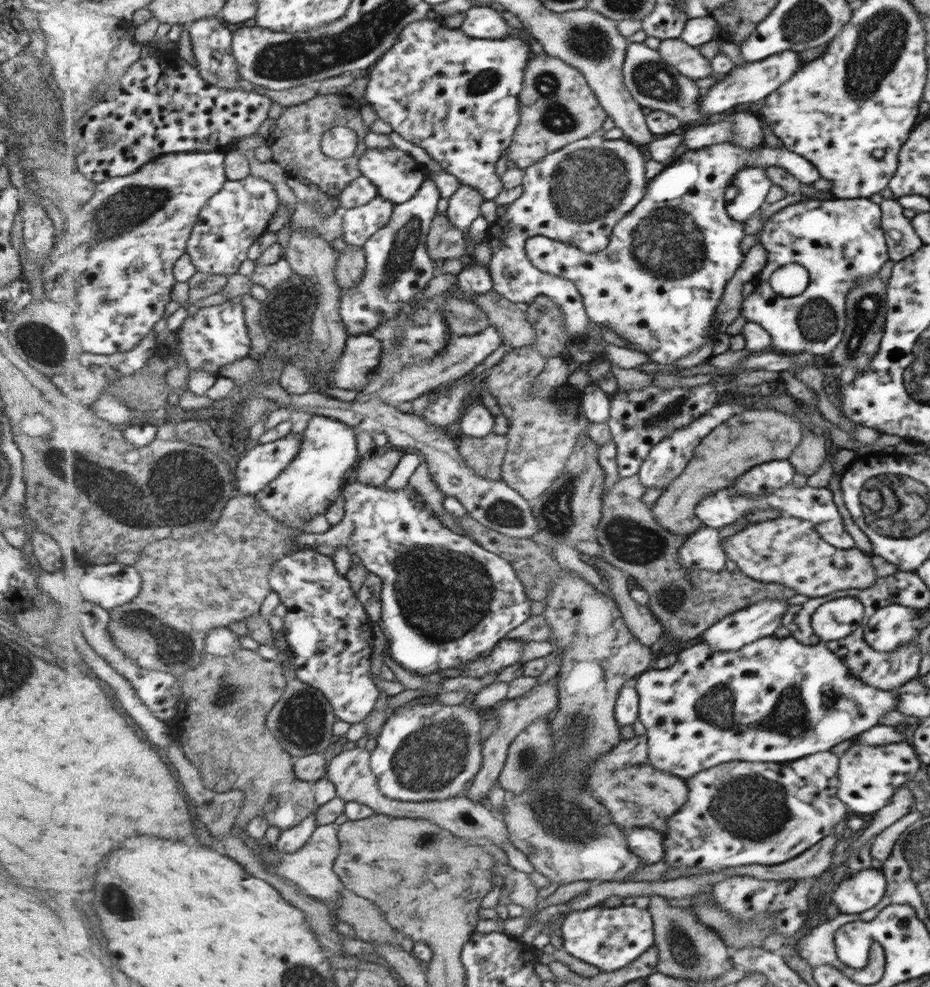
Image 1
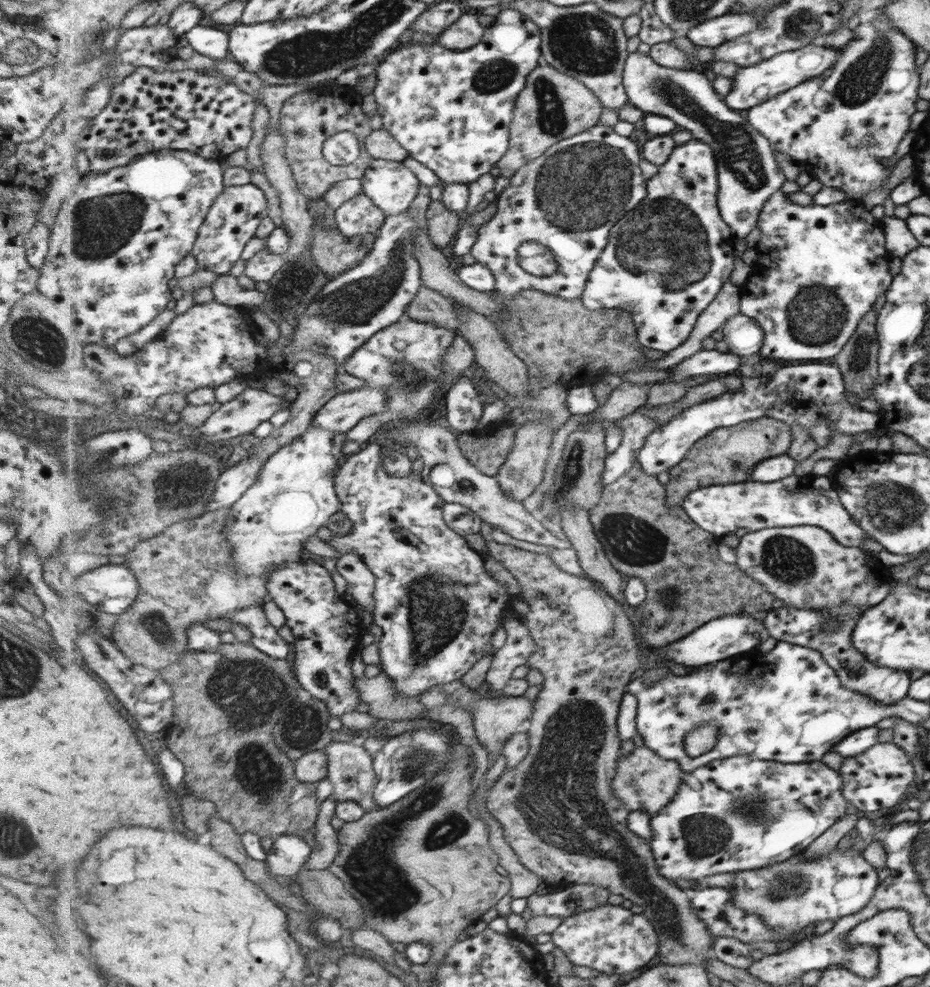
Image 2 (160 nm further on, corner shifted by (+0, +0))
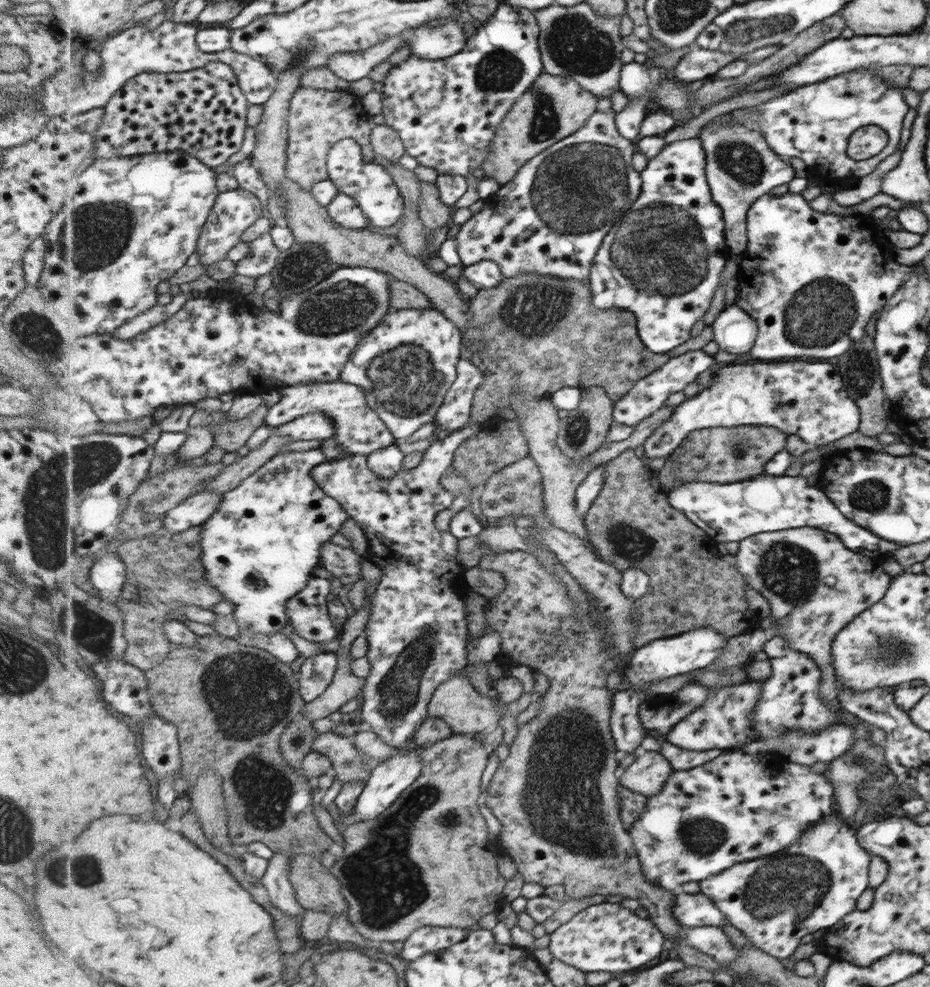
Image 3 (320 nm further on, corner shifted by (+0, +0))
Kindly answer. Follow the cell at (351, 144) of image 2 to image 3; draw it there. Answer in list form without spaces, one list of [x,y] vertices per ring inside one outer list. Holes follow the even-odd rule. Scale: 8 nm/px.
[[[343,139],[331,148],[328,154],[328,173],[330,179],[340,186],[341,193],[352,196],[359,203],[371,225],[389,228],[402,220],[406,201],[399,185],[382,164],[363,160],[363,150],[356,140]]]

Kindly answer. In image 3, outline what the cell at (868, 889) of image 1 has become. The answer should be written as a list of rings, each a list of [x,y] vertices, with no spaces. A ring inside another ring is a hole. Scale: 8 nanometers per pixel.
[[[831,814],[813,823],[811,827],[803,832],[799,840],[793,843],[792,846],[788,846],[787,849],[777,851],[773,856],[765,856],[761,860],[751,860],[751,862],[745,862],[745,864],[734,864],[728,871],[703,880],[700,883],[700,892],[719,907],[723,915],[729,919],[729,924],[737,928],[751,943],[751,946],[753,945],[756,949],[776,959],[789,958],[793,956],[793,952],[797,952],[797,948],[801,948],[801,945],[805,944],[805,936],[816,937],[816,935],[824,933],[828,928],[833,928],[833,924],[835,925],[835,923],[841,921],[846,915],[856,911],[855,905],[857,898],[869,886],[868,864],[870,863],[870,859],[871,855],[864,848],[861,848],[859,842],[856,840],[854,824],[851,825],[843,821],[843,817],[836,818],[836,816]]]

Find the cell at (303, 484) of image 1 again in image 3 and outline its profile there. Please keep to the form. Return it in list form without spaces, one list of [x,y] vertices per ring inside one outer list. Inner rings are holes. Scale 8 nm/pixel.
[[[319,448],[276,455],[237,488],[226,492],[219,508],[202,524],[205,530],[200,545],[205,578],[234,604],[234,618],[240,626],[239,640],[245,644],[249,644],[248,628],[258,634],[274,634],[290,623],[288,603],[308,586],[322,560],[324,544],[329,543],[350,518],[338,500],[319,488],[312,474],[317,466],[328,462],[329,458]]]

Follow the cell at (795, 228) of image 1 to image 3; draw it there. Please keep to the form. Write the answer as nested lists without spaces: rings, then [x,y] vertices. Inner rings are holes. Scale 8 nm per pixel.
[[[785,193],[781,196],[761,196],[751,204],[748,211],[748,247],[740,254],[739,272],[737,273],[737,294],[734,304],[743,309],[755,322],[757,336],[753,341],[753,346],[747,354],[759,360],[789,360],[789,358],[835,358],[843,355],[851,347],[853,342],[857,342],[863,335],[863,327],[871,316],[879,315],[880,310],[885,306],[896,290],[914,274],[912,265],[905,266],[894,261],[895,248],[885,236],[885,231],[881,225],[875,222],[870,215],[858,213],[849,216],[839,216],[833,212],[817,212],[811,208],[808,202],[801,197],[801,194]]]

